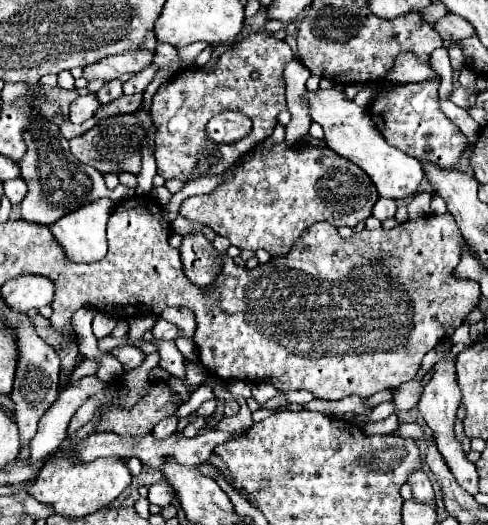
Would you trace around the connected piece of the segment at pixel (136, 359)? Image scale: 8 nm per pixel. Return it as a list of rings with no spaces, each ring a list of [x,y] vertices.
[[[125,344],[125,346],[117,346],[117,348],[113,348],[113,350],[109,350],[121,364],[123,364],[123,368],[125,370],[133,370],[133,368],[137,368],[137,366],[141,366],[143,364],[143,360],[145,360],[145,354],[139,350],[139,348],[135,348],[135,346],[131,346],[131,344]]]

